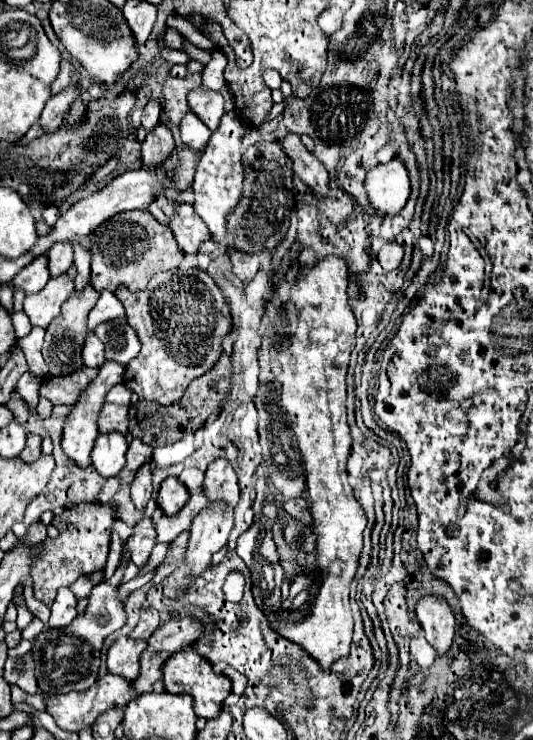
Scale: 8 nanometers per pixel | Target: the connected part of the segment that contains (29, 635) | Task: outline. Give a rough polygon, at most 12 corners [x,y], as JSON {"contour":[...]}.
{"contour":[[40,618],[24,628],[24,638],[34,640],[42,630],[44,622]]}

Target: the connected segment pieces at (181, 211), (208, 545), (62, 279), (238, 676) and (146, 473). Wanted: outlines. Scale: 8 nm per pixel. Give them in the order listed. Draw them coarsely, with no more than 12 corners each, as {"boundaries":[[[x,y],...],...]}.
{"boundaries":[[[174,204],[168,218],[186,254],[210,238],[192,204]],[[204,508],[190,526],[184,562],[192,580],[226,546],[234,510]],[[68,274],[24,298],[32,326],[46,328],[74,290]],[[232,668],[224,674],[232,682],[232,692],[241,695],[247,678]],[[142,464],[130,484],[132,502],[144,510],[152,494],[152,466]]]}

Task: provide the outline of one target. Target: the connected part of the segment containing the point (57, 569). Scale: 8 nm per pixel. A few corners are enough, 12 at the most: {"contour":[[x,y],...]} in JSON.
{"contour":[[76,504],[38,548],[34,598],[102,570],[116,510]]}

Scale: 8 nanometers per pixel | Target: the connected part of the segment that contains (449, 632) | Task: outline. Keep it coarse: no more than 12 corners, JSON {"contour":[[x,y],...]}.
{"contour":[[426,596],[416,618],[428,644],[444,656],[454,640],[454,614]]}

